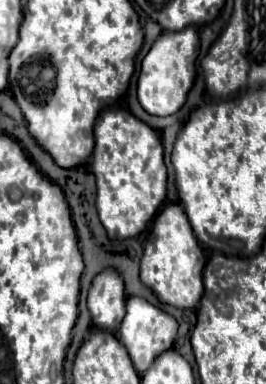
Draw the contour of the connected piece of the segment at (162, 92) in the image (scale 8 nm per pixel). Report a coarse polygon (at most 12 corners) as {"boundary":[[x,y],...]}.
{"boundary":[[161,33],[137,83],[141,107],[177,113],[193,87],[199,35]]}

